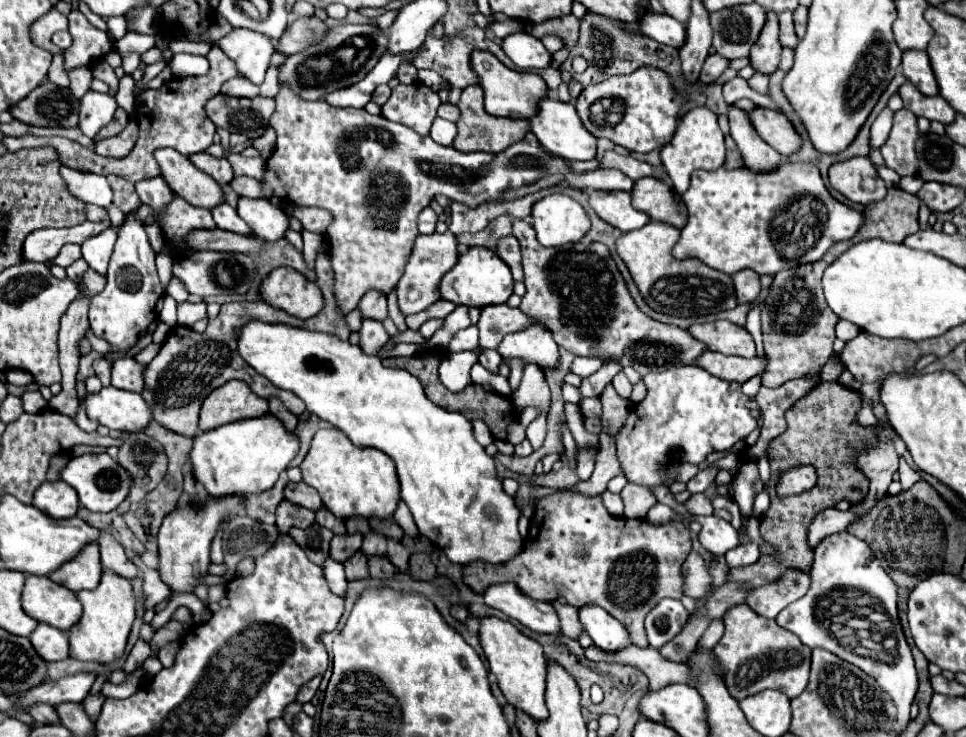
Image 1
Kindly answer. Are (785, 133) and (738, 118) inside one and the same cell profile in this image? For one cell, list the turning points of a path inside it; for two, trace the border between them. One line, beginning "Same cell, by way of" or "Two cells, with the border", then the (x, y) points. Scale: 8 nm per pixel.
Two cells, with the border (747, 111), (749, 122), (752, 122), (755, 132), (771, 148), (774, 148), (786, 159)

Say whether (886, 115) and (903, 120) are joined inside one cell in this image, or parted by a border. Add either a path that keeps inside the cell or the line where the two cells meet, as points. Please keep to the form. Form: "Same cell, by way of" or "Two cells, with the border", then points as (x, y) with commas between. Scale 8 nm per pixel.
Two cells, with the border (880, 150), (885, 145), (886, 139), (889, 137), (892, 128), (894, 113)

